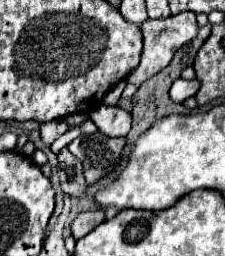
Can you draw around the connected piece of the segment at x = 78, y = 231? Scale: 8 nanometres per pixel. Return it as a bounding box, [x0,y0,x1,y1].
[72,211,104,239]

